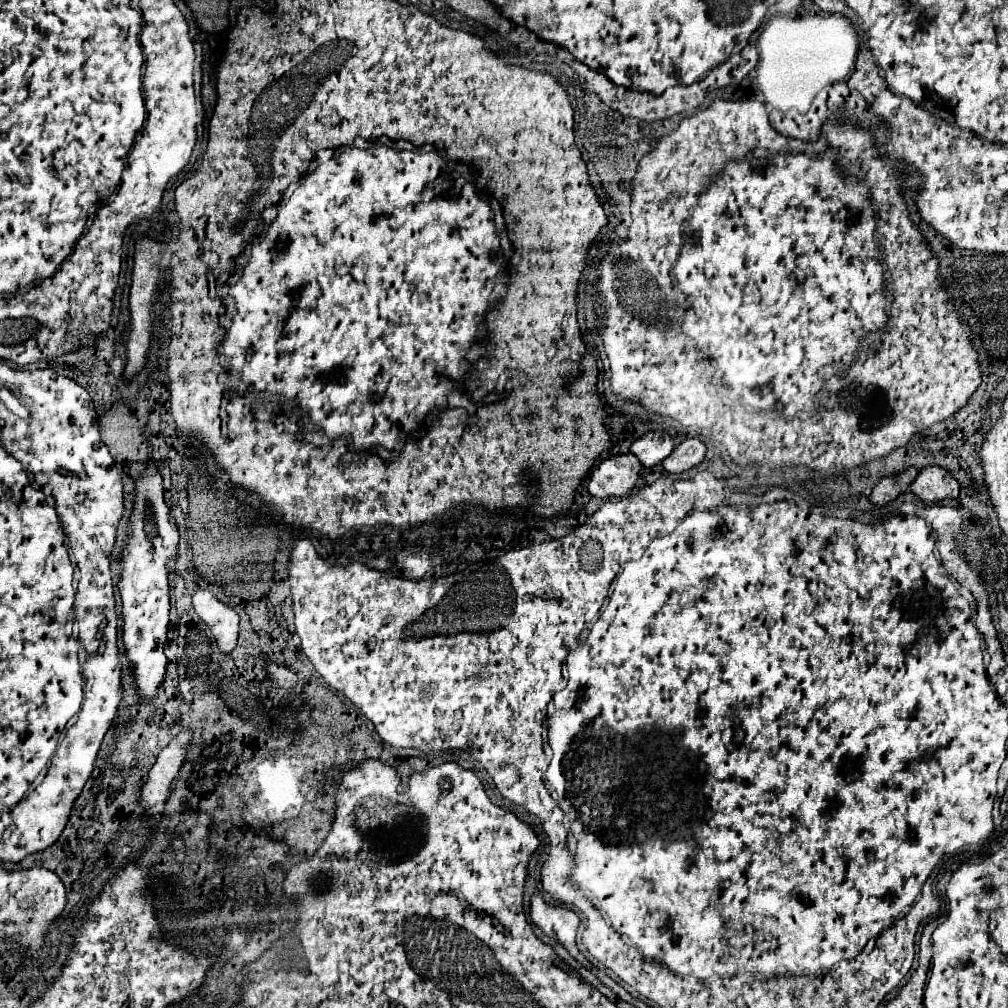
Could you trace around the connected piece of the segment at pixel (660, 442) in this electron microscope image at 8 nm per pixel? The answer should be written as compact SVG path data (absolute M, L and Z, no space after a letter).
M649 432L631 444L631 452L641 460L645 468L653 468L673 452L673 446L675 444L667 432Z

